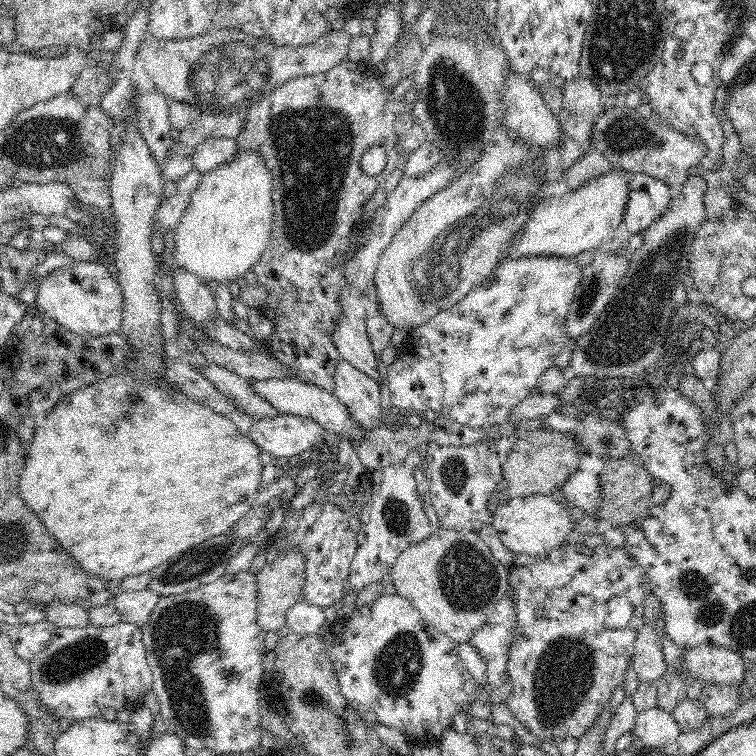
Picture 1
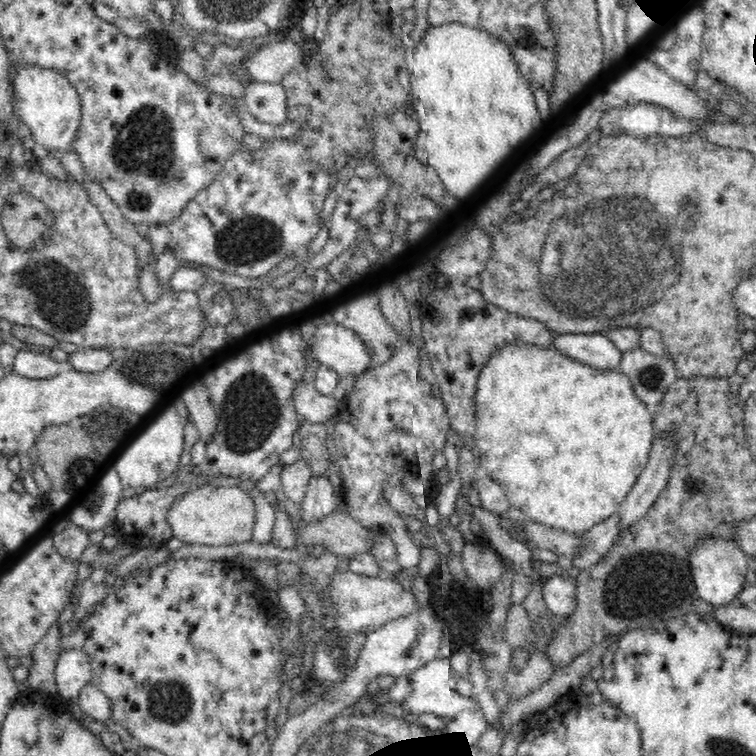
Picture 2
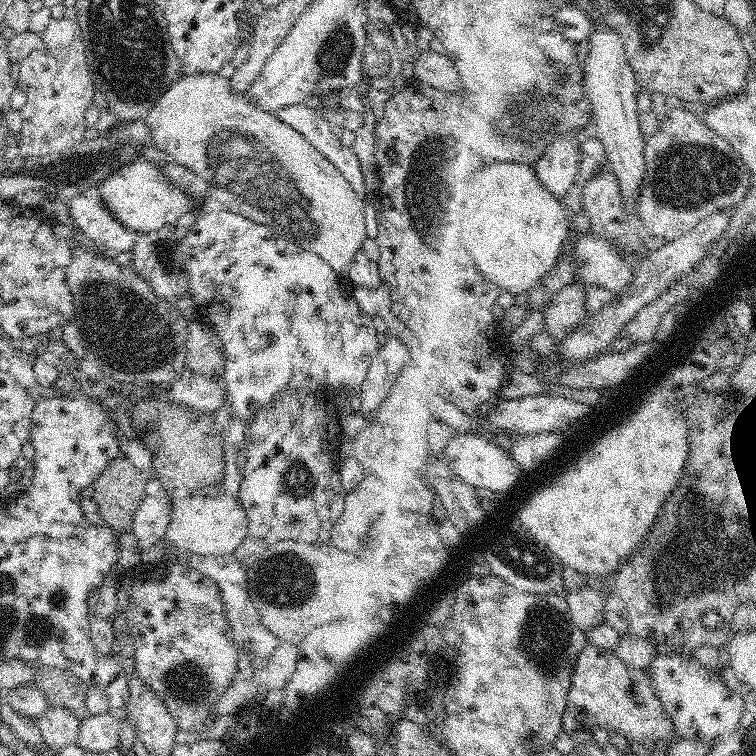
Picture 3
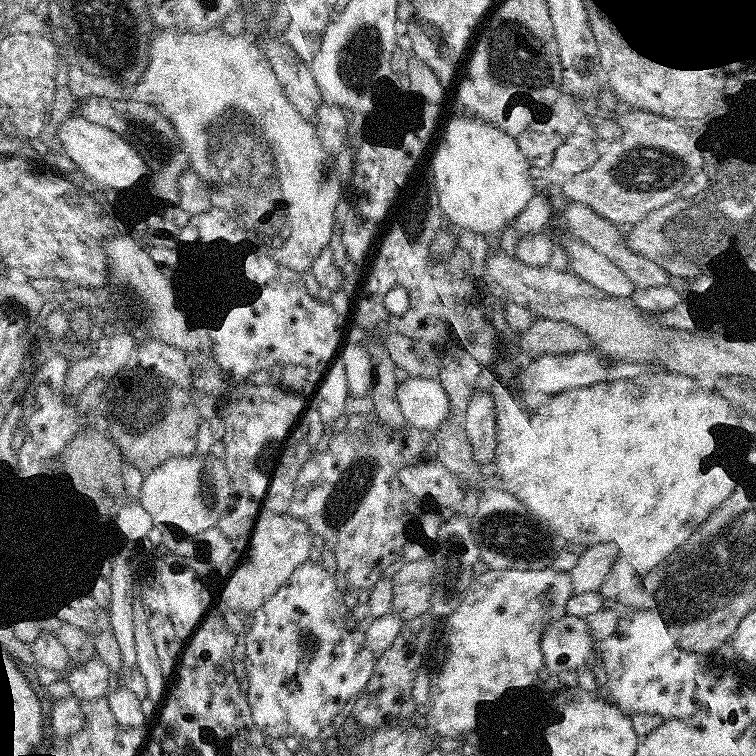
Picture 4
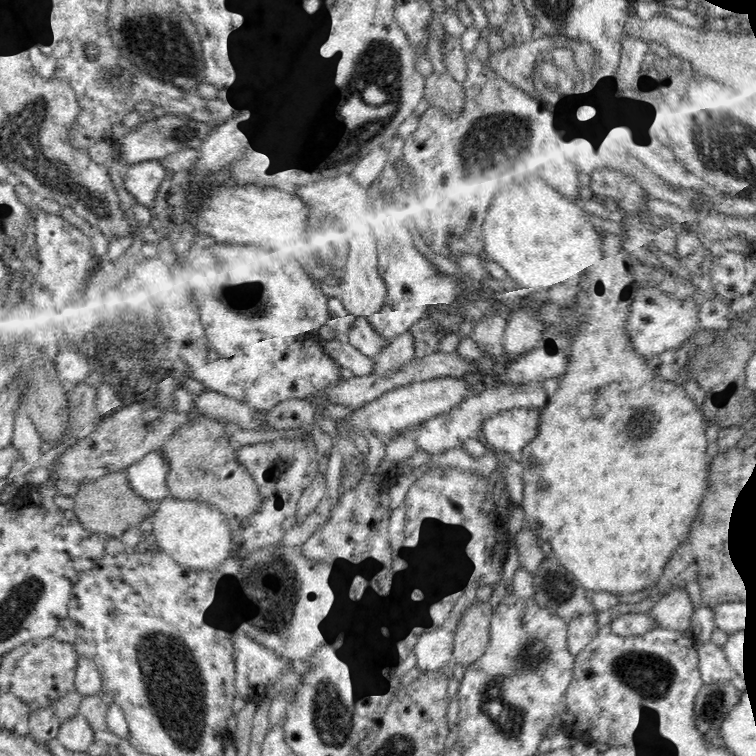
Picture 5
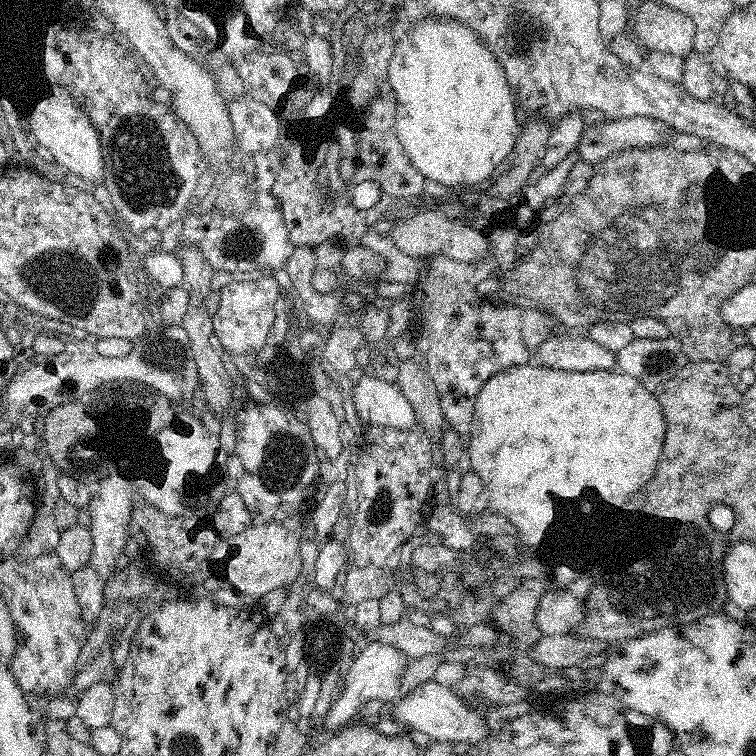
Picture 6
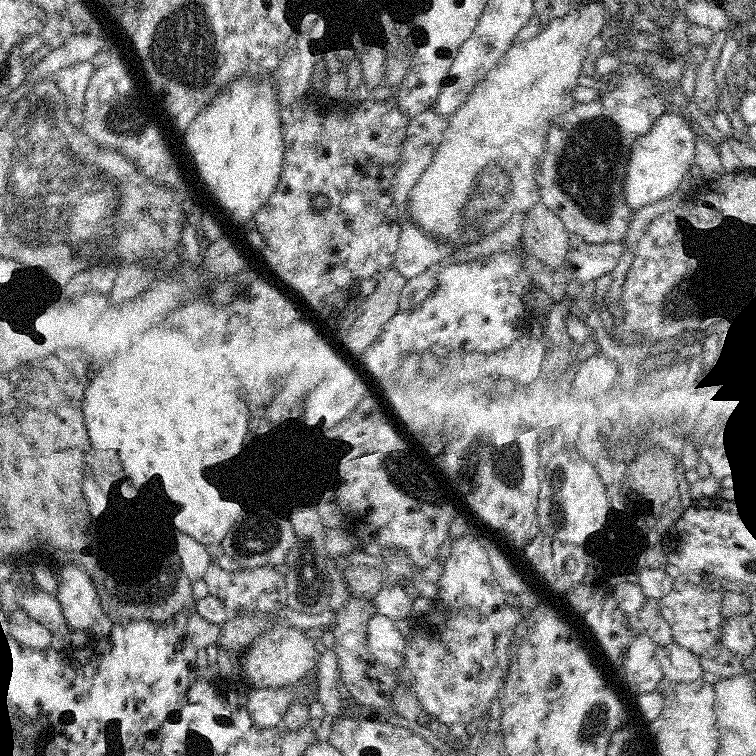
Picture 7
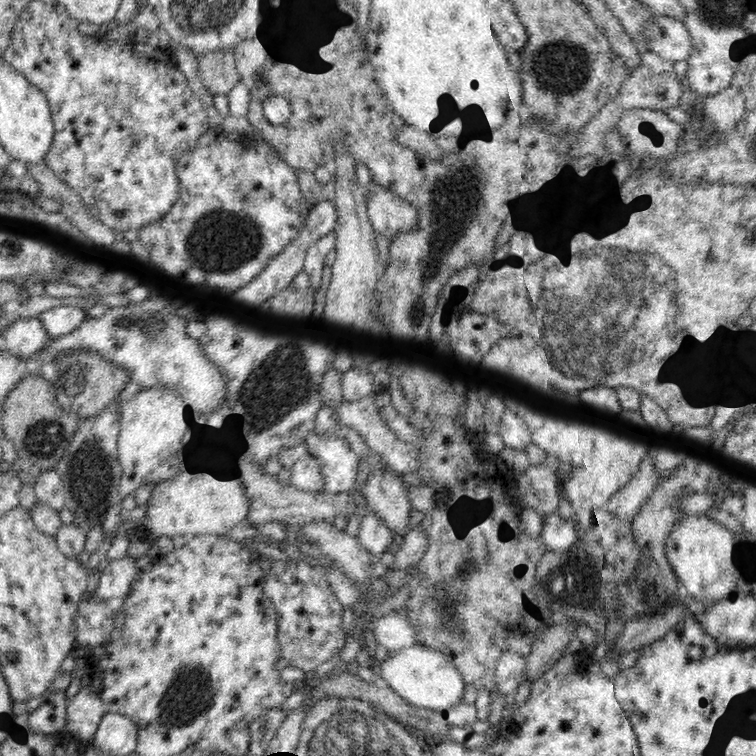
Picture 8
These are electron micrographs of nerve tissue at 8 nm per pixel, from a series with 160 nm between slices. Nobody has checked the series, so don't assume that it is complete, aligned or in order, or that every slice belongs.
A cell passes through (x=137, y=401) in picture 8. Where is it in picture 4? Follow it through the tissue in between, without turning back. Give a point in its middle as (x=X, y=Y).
(x=182, y=497)

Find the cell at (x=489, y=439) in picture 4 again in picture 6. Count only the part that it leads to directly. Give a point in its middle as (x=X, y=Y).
(x=471, y=495)

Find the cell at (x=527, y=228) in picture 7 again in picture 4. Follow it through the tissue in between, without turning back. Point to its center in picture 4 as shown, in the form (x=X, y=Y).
(x=194, y=199)

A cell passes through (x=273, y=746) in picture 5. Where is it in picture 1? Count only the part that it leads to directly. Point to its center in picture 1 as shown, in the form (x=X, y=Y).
(x=460, y=750)

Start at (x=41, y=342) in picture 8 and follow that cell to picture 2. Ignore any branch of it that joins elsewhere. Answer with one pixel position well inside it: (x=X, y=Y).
(x=34, y=366)

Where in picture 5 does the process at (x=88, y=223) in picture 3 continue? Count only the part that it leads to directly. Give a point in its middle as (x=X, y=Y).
(x=140, y=180)

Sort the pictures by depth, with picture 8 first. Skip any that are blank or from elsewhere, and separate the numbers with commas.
8, 2, 6, 7, 4, 3, 1, 5

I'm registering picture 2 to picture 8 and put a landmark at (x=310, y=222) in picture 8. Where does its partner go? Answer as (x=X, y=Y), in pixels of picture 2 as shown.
(x=321, y=227)

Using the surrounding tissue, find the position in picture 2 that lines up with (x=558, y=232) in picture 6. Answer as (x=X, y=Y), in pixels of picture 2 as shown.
(x=555, y=220)

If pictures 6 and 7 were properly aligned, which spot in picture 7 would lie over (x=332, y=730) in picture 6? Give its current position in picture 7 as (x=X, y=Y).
(x=438, y=733)

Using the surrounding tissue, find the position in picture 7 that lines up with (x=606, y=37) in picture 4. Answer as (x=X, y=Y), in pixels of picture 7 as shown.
(x=114, y=3)

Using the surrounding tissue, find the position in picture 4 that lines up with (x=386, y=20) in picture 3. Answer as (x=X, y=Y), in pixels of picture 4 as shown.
(x=407, y=32)

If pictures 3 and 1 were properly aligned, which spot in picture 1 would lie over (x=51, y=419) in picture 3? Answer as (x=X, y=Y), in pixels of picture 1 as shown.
(x=710, y=409)

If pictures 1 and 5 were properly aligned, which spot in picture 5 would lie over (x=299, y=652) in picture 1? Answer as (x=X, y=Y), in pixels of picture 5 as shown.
(x=414, y=698)

